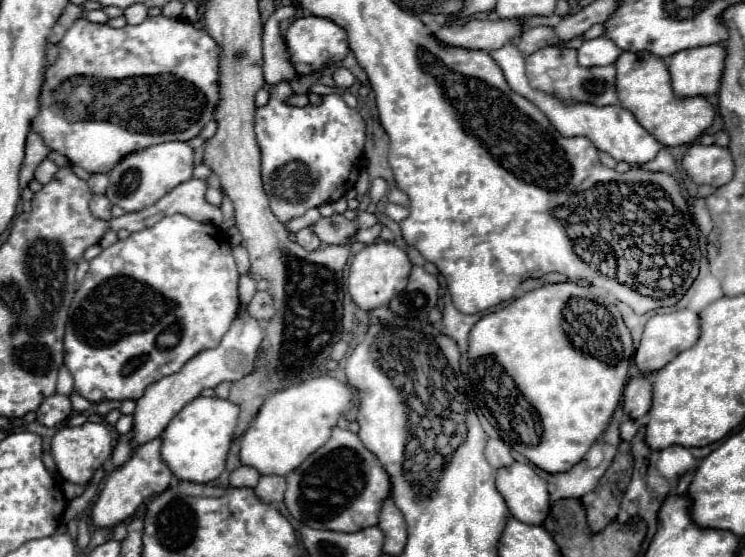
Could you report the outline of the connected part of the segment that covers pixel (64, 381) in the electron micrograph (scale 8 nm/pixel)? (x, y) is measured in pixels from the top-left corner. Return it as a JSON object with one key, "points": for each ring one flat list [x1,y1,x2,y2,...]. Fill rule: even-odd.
{"points":[[63,365,61,369,59,369,59,379,57,379,57,391,61,393,61,395,69,395,71,391,73,391,73,377,71,377,71,373,69,373,69,369]]}

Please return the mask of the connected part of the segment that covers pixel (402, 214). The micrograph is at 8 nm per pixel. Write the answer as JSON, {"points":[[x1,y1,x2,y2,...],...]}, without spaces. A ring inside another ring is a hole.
{"points":[[387,203,385,205,385,215,393,221,403,221,407,215,409,215,409,209,407,207,401,207,401,205,393,205,393,203]]}

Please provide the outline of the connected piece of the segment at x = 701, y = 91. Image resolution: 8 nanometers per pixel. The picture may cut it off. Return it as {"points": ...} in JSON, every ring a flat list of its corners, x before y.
{"points":[[701,45,671,55,667,63,673,77,673,91,681,93,681,97,709,97,717,93,725,55,727,51,723,45]]}

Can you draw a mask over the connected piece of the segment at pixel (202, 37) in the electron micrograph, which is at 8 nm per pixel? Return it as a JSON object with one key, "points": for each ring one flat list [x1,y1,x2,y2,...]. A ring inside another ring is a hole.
{"points":[[157,15,147,17,139,25,113,29,109,25,77,19,57,47,59,57,47,69,41,91,41,111,33,119,31,129,43,137,47,147,65,155,73,165,83,167,87,173,109,173,125,155,149,145,163,141,189,141,197,137,201,129,213,119,213,111,221,97,219,47,209,33,195,29,189,21],[61,85,91,85,93,91,97,91,95,85,103,85,103,99,93,99,93,103,87,107,79,105,75,109,67,109,57,101,57,89]]}

